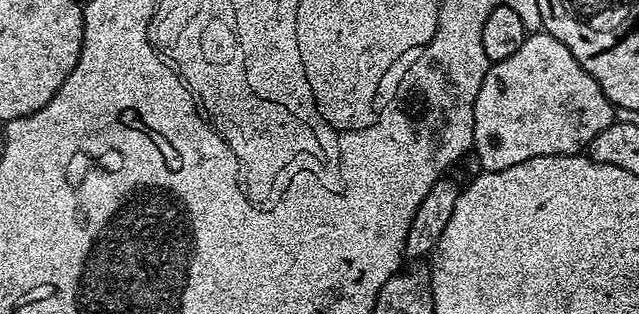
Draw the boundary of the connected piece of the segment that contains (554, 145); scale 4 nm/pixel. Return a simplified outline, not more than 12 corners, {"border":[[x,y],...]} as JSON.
{"border":[[552,35],[491,64],[474,101],[485,171],[583,152],[613,123]]}

